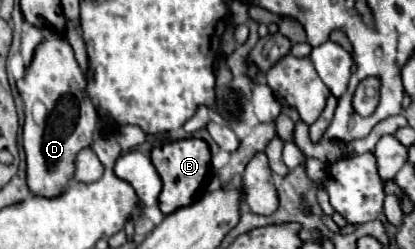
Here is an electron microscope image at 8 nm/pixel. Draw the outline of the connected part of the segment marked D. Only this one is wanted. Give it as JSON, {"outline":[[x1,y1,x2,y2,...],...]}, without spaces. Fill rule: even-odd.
{"outline":[[54,33,40,43,30,67,26,67,26,77,18,81,18,91,24,99,26,113,24,151,30,193,46,199,60,197,74,179,76,155,84,147,90,147,98,133,98,113,86,93,86,77,80,71,74,51,64,37],[36,101,44,103,46,107,46,117,42,123,36,123,32,117,32,107]]}

